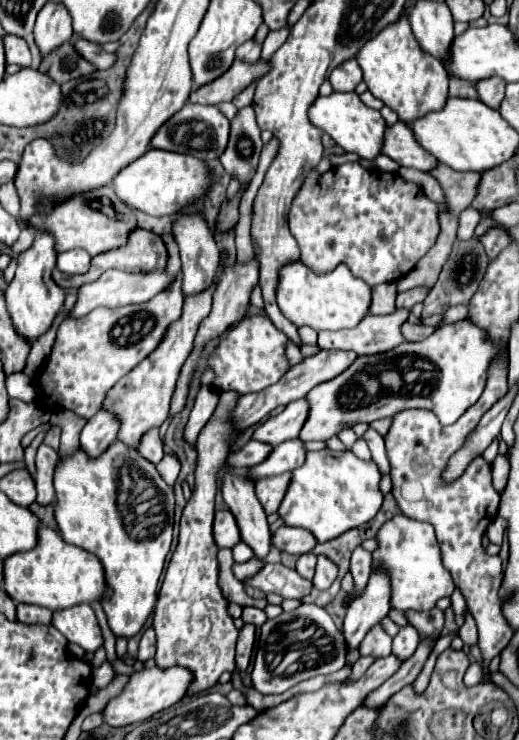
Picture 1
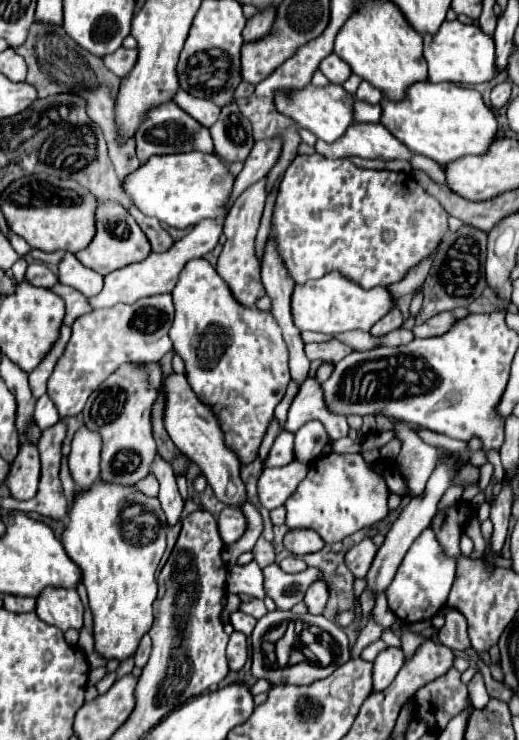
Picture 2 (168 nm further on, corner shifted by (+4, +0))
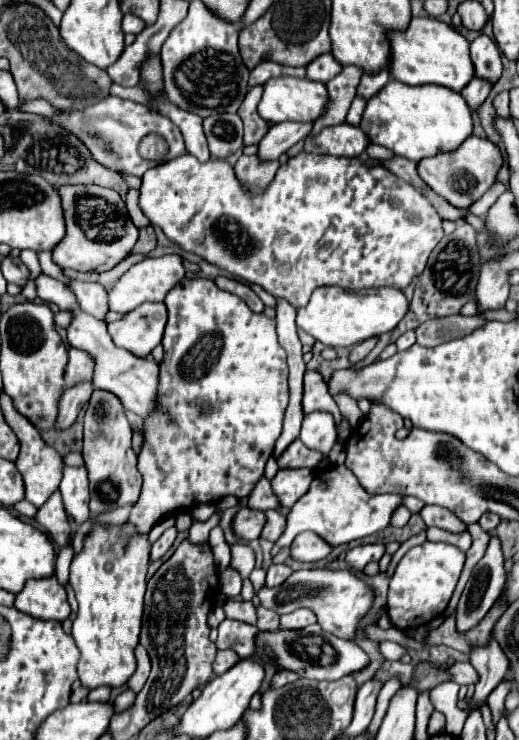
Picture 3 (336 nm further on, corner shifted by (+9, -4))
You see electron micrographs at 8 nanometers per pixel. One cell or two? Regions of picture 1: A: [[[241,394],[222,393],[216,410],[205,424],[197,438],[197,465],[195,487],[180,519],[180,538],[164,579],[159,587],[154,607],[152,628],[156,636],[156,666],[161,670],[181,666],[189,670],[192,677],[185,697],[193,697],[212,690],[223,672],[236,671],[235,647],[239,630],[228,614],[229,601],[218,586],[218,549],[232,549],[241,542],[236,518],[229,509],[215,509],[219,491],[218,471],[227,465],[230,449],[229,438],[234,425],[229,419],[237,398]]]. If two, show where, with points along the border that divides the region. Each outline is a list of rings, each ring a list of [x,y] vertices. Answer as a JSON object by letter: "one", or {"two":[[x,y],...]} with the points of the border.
{"A":{"two":[[216,510],[212,523],[212,535],[219,547]]}}

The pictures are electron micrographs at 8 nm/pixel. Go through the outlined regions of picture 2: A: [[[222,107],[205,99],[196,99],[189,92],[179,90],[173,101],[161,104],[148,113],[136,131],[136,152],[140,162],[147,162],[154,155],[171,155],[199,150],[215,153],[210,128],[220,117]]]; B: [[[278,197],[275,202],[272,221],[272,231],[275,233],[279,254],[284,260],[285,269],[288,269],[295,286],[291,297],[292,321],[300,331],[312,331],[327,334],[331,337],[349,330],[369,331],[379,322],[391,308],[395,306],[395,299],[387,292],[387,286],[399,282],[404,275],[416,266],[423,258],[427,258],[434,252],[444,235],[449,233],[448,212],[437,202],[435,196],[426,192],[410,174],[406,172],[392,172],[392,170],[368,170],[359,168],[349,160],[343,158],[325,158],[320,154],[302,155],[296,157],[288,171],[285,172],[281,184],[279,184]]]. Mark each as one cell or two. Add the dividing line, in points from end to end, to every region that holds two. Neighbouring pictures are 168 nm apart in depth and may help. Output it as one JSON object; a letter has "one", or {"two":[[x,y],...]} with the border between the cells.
{"A":{"two":[[173,101],[191,115],[208,129]]},"B":{"two":[[295,285],[337,270],[362,287],[386,287]]}}

